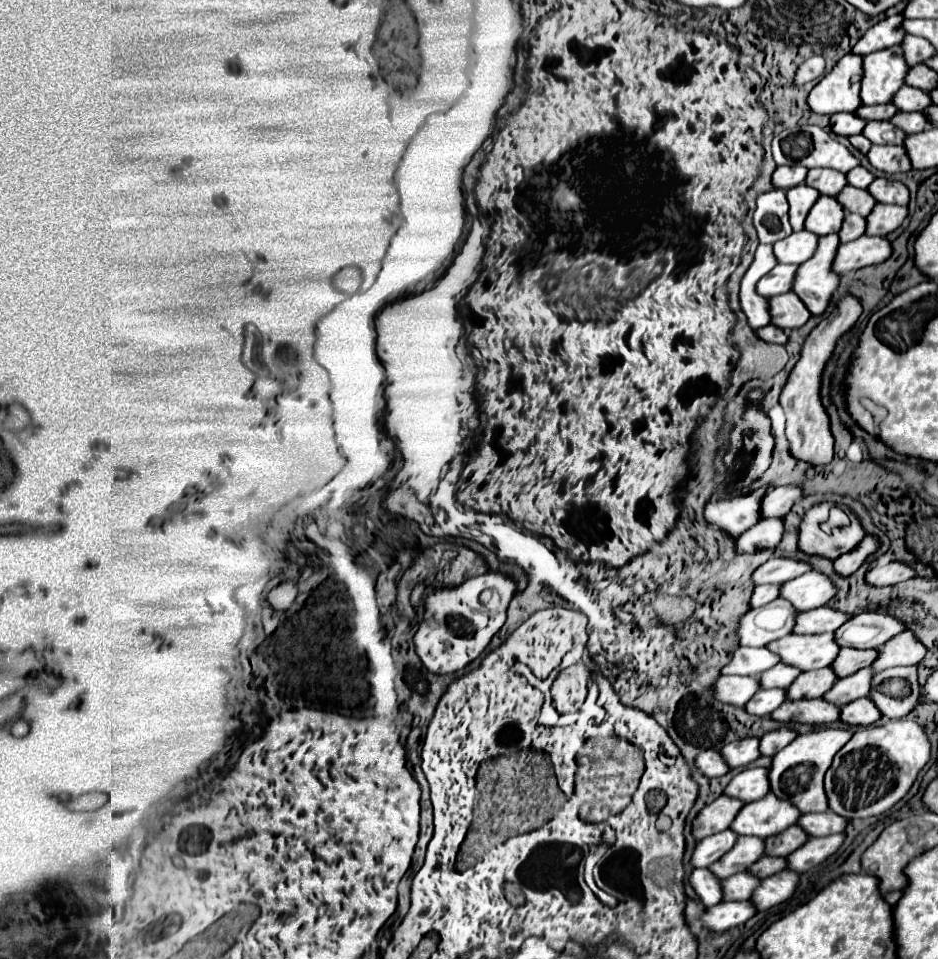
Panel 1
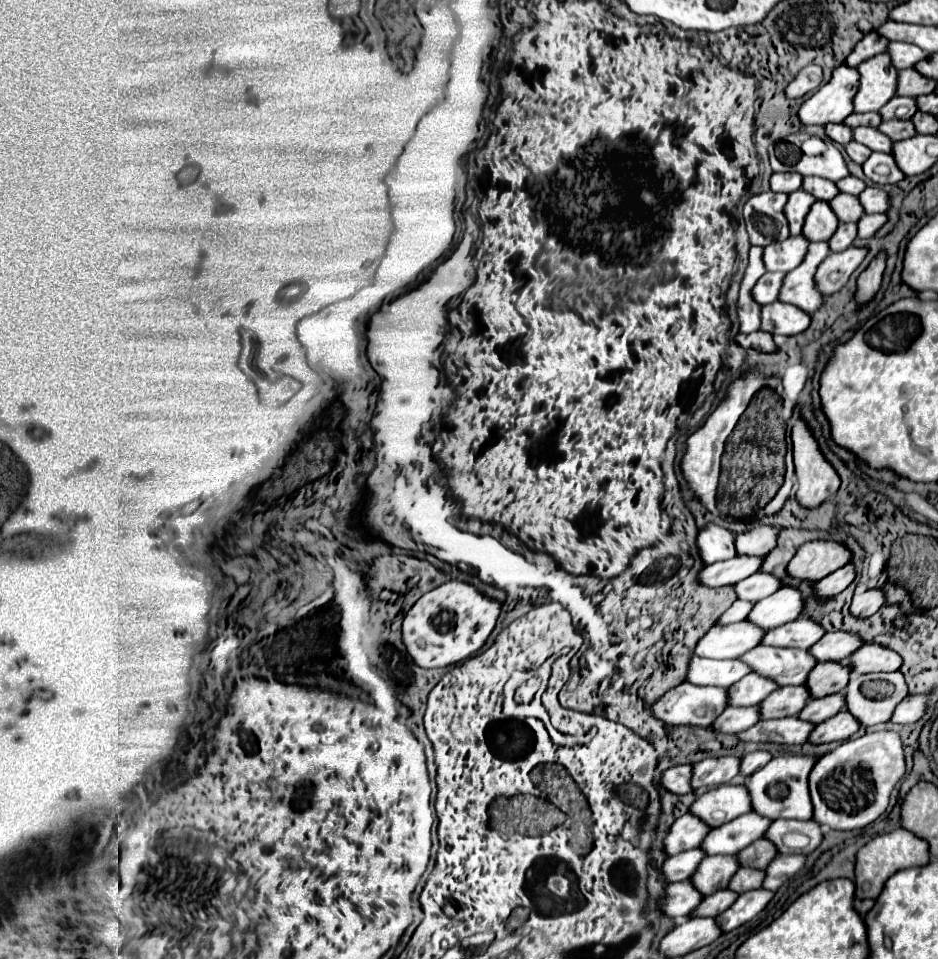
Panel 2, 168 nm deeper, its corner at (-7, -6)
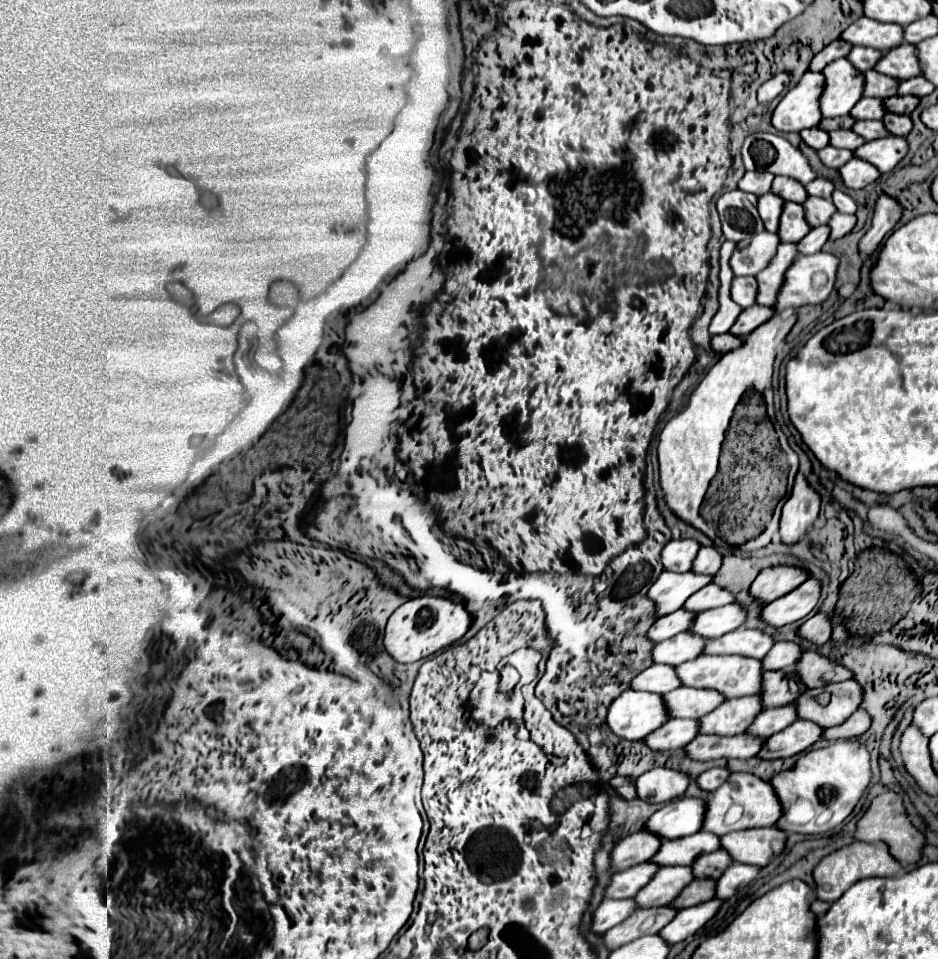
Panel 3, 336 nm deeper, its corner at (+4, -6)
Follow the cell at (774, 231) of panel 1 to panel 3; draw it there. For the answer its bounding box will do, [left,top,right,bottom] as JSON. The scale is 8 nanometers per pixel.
[717,191,765,243]

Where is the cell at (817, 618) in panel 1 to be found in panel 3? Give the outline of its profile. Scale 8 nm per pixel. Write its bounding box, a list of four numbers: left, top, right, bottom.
[701,629,773,659]

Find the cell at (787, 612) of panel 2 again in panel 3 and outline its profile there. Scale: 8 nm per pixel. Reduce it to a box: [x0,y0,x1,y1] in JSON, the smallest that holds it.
[689,603,745,637]

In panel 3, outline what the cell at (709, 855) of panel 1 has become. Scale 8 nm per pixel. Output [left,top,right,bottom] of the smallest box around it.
[605,863,659,897]

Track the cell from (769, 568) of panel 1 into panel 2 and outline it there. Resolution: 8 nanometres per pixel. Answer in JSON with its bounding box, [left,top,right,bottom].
[736,573,784,601]

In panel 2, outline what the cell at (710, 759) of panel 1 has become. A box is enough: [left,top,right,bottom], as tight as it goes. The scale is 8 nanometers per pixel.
[660,765,692,793]

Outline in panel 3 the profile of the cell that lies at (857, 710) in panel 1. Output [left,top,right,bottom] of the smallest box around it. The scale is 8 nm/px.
[757,721,821,759]

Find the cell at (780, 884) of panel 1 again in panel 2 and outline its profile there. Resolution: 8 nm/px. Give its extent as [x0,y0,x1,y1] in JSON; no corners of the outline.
[716,889,774,931]

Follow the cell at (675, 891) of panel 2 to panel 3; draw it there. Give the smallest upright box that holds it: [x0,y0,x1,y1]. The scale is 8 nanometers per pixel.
[591,899,635,933]

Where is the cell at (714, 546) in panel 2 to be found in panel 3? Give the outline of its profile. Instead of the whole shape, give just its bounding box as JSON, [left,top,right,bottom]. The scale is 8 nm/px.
[661,539,699,573]

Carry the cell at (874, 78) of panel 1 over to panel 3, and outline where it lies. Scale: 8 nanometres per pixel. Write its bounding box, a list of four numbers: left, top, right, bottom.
[819,59,861,117]

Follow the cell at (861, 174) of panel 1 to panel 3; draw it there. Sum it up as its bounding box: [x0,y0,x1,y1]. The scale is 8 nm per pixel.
[805,177,835,199]

